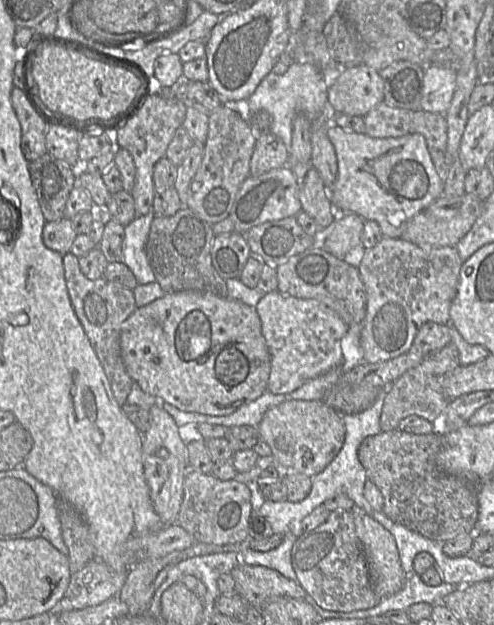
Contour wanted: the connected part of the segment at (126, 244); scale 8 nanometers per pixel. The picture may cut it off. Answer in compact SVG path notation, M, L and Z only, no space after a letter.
M153 210L149 211L145 215L136 217L124 229L121 262L131 270L139 285L156 280L146 255L146 242L154 217Z

